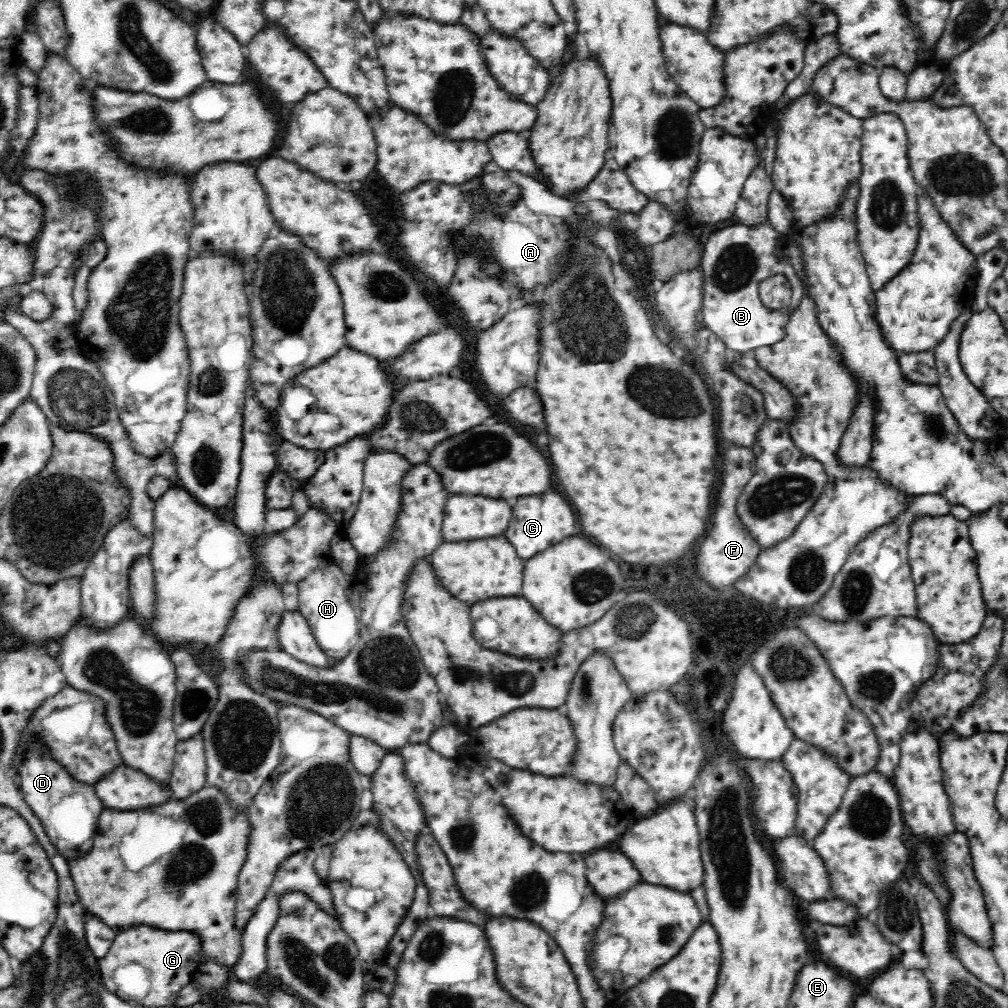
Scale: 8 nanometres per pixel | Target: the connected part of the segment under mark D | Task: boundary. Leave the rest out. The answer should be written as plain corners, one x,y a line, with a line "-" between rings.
34,733
29,738
21,756
21,763
17,766
17,776
26,803
30,805
34,814
40,819
54,847
58,848
58,851
68,860
88,854
90,848
92,848
94,834
96,834
98,815
106,809
106,802
98,797
95,785
76,780
56,757
52,757
50,748
46,747
46,741
44,741
42,733

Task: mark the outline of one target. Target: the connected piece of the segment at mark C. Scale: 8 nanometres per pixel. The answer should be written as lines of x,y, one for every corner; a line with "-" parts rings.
546,492
542,496
522,496
514,506
514,516
510,522
510,528
506,530
506,536
510,536
510,542
516,546
518,556
532,558
538,552
548,550
552,544
562,542
566,536
580,534
582,526
578,522
578,516
574,508
554,492

